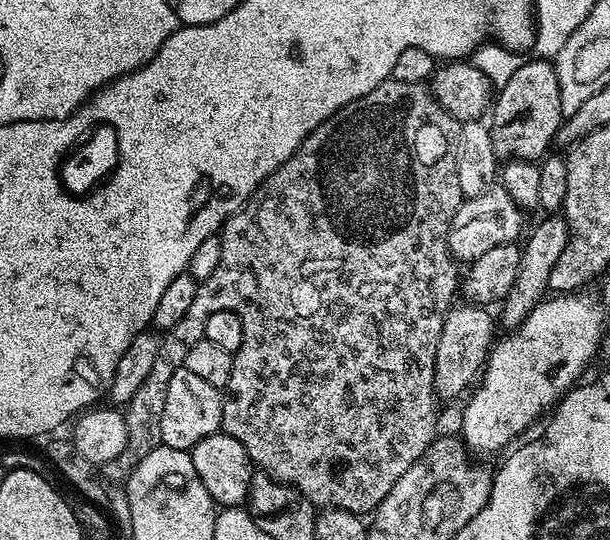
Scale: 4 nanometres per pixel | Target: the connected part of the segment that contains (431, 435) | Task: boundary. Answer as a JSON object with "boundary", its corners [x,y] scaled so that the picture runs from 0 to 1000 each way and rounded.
{"boundary":[[[636,146],[626,150],[618,161],[611,161],[611,169],[605,169],[598,176],[592,176],[582,187],[575,187],[566,198],[559,198],[539,220],[533,220],[521,235],[505,250],[498,261],[487,272],[487,280],[479,291],[467,300],[454,317],[448,317],[448,324],[441,324],[425,341],[425,350],[408,370],[405,370],[397,387],[380,394],[374,402],[372,411],[366,415],[359,448],[362,450],[362,487],[356,487],[356,502],[349,502],[349,509],[343,509],[343,517],[326,522],[323,531],[323,546],[316,546],[316,561],[310,567],[310,576],[303,576],[302,587],[292,594],[290,606],[272,611],[266,619],[264,637],[261,641],[261,663],[257,672],[251,672],[251,687],[244,687],[238,709],[231,709],[231,717],[225,717],[225,726],[218,731],[218,739],[211,739],[205,752],[202,774],[205,776],[205,794],[211,798],[211,813],[205,835],[198,835],[198,843],[192,843],[192,850],[179,850],[179,857],[172,857],[166,865],[166,883],[170,893],[195,891],[207,893],[208,885],[225,865],[225,857],[231,857],[231,850],[238,850],[238,843],[244,843],[244,835],[261,830],[264,819],[264,761],[270,761],[270,724],[277,717],[277,702],[285,694],[289,683],[300,681],[300,667],[303,657],[310,657],[310,643],[316,643],[316,635],[334,630],[336,598],[343,598],[343,583],[349,583],[349,576],[382,576],[395,591],[395,643],[382,656],[382,687],[375,694],[375,709],[366,735],[366,783],[364,800],[374,802],[382,813],[389,813],[389,820],[395,820],[395,828],[402,828],[402,835],[411,844],[413,856],[430,874],[438,876],[443,883],[452,883],[456,891],[466,891],[470,898],[479,898],[487,911],[500,924],[507,924],[510,933],[530,943],[564,943],[574,950],[590,954],[607,952],[625,931],[625,924],[631,924],[631,917],[638,917],[638,909],[644,909],[644,894],[651,894],[651,887],[657,887],[657,880],[664,880],[664,872],[670,872],[670,865],[677,865],[677,857],[684,857],[684,850],[690,850],[690,843],[707,826],[707,819],[715,815],[713,802],[713,743],[716,744],[716,730],[713,726],[713,711],[710,709],[710,694],[713,693],[713,674],[716,672],[716,628],[723,628],[723,606],[726,593],[733,589],[734,572],[741,570],[743,559],[749,550],[749,537],[756,528],[756,498],[744,476],[739,474],[736,443],[738,420],[743,413],[743,398],[749,398],[749,391],[759,381],[762,370],[756,354],[756,339],[749,339],[749,265],[752,263],[752,233],[756,226],[743,220],[743,213],[731,209],[713,187],[713,178],[707,174],[705,163],[693,154],[664,154],[662,150],[649,150]]]}

